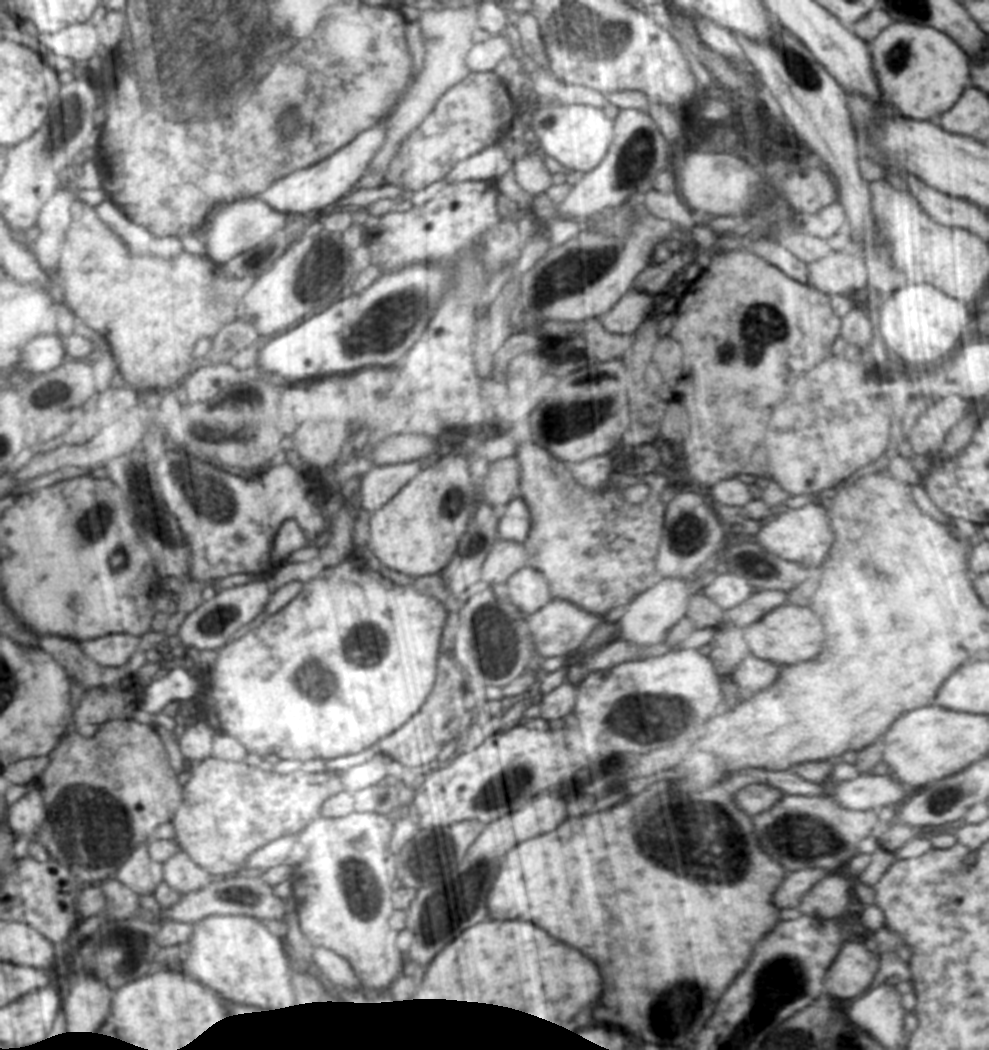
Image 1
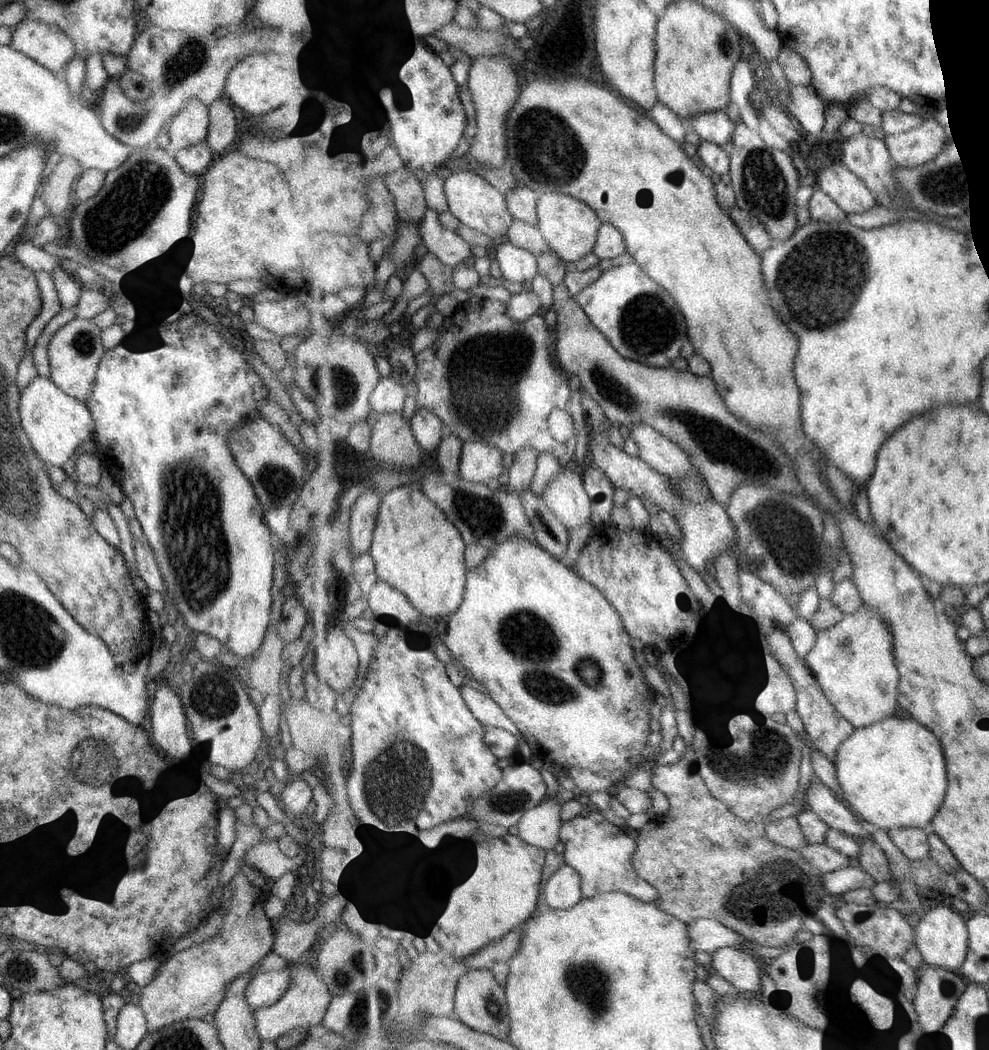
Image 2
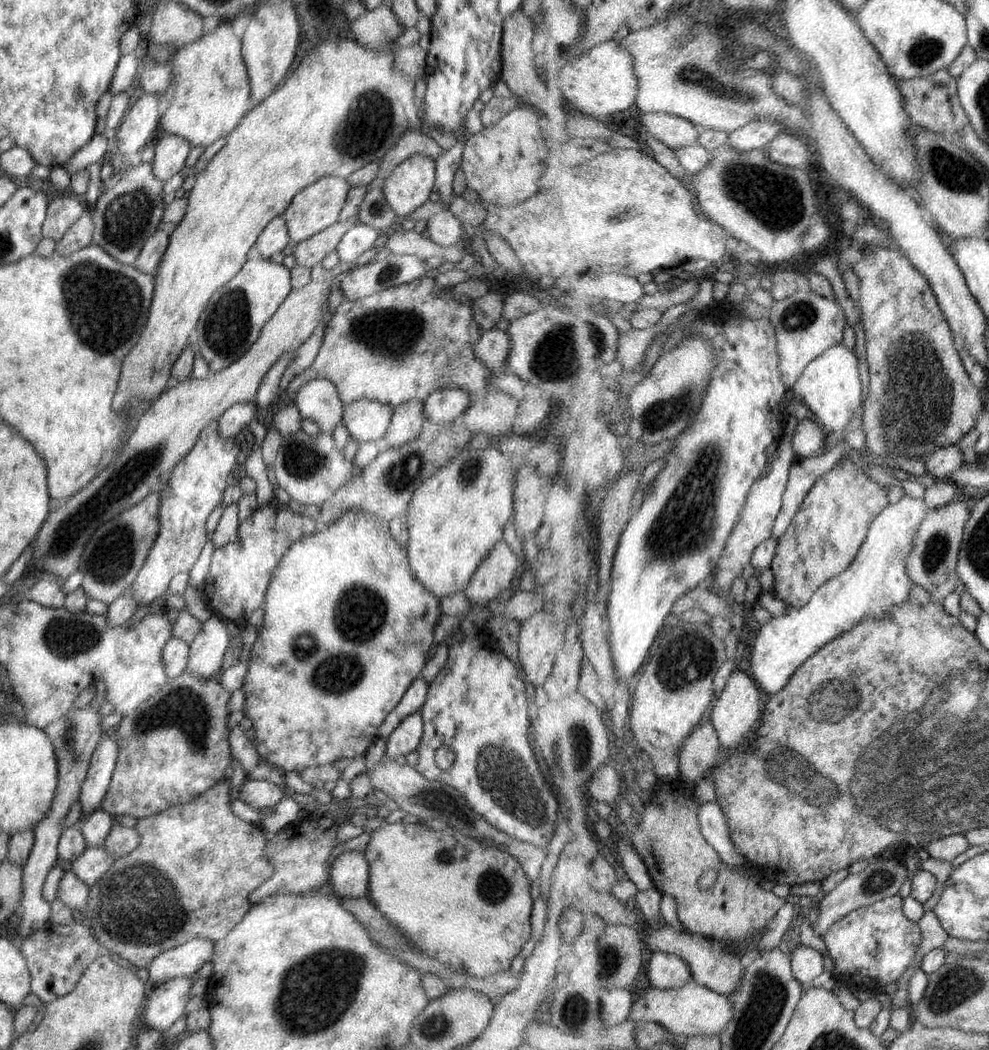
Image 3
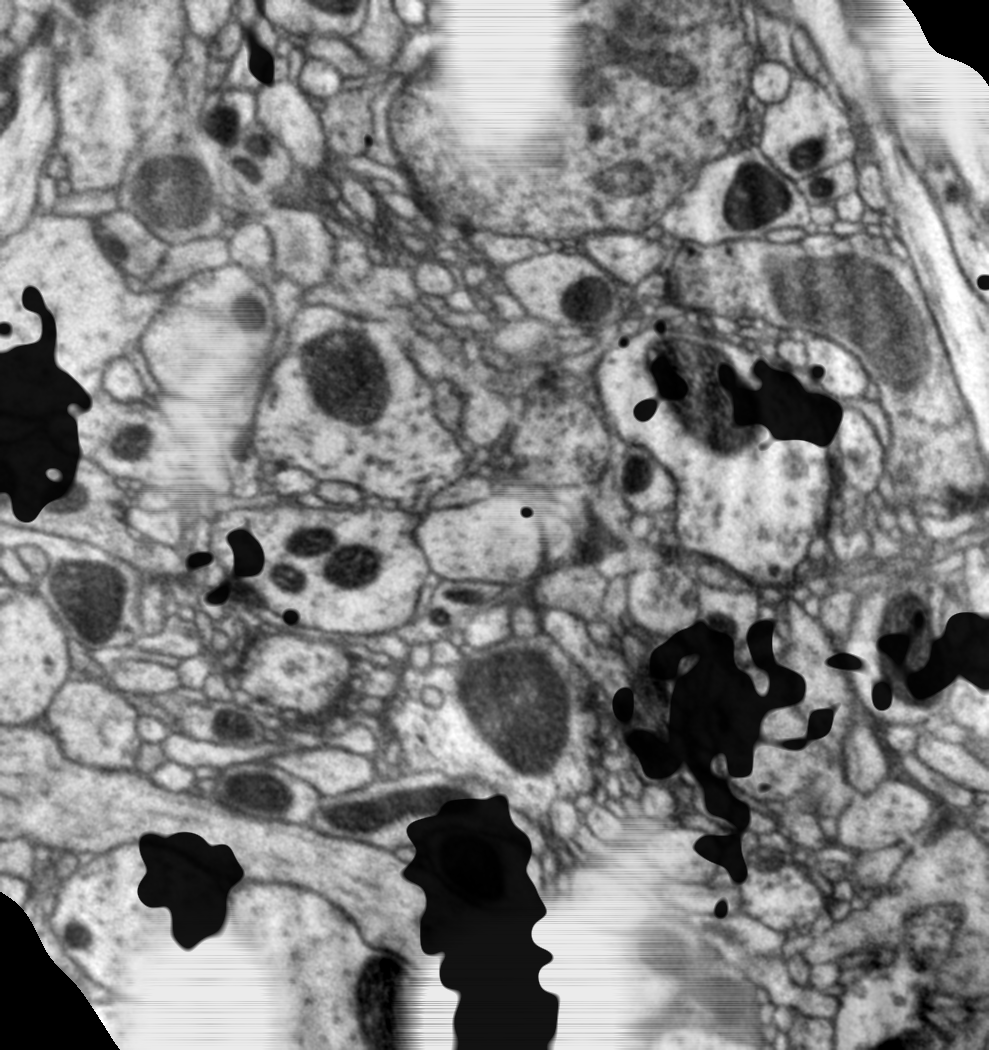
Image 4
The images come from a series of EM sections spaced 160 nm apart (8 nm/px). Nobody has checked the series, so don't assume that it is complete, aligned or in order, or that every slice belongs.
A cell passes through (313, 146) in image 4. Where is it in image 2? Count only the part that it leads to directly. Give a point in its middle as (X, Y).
(304, 1004)

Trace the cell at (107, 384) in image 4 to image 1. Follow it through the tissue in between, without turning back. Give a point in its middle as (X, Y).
(113, 651)

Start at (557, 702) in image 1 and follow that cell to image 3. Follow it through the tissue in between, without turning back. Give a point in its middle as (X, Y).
(232, 422)

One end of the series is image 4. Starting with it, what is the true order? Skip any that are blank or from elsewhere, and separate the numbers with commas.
4, 2, 3, 1

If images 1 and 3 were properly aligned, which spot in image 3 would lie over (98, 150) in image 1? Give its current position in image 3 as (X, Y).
(825, 873)

